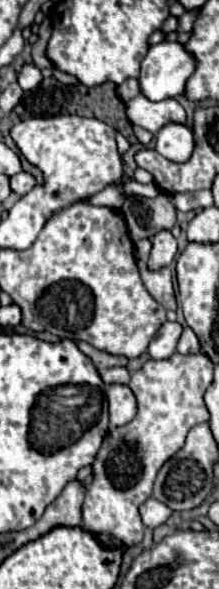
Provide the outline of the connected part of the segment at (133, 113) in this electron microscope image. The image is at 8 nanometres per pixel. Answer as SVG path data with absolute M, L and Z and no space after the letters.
M137 95L127 103L127 117L133 125L139 125L151 133L157 133L169 123L185 123L187 113L175 99L165 99L159 103Z

